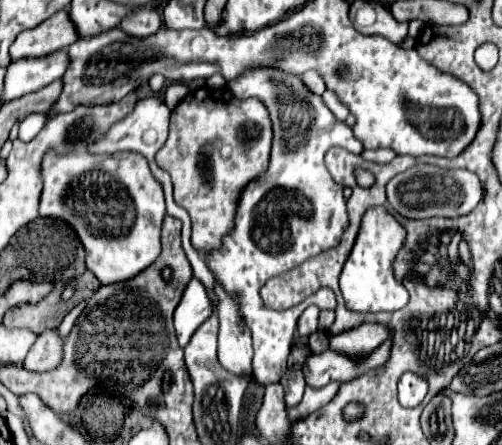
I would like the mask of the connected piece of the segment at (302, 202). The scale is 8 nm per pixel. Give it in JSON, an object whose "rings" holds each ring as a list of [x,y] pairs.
{"rings":[[[258,67],[246,69],[242,77],[228,81],[226,87],[234,97],[256,97],[266,105],[272,119],[274,139],[268,171],[244,187],[238,203],[236,227],[224,239],[220,251],[206,255],[206,265],[228,293],[238,293],[240,315],[250,327],[254,341],[252,373],[260,385],[268,385],[280,381],[288,369],[286,359],[290,355],[290,343],[296,335],[300,313],[310,305],[334,311],[336,297],[332,289],[322,287],[296,307],[272,311],[264,307],[260,289],[268,279],[288,273],[306,259],[340,243],[342,233],[348,229],[346,199],[342,195],[342,185],[332,181],[324,165],[324,153],[338,145],[354,155],[362,155],[364,147],[352,135],[352,129],[334,117],[322,97],[314,95],[304,85],[302,77],[292,77],[274,67]]]}

